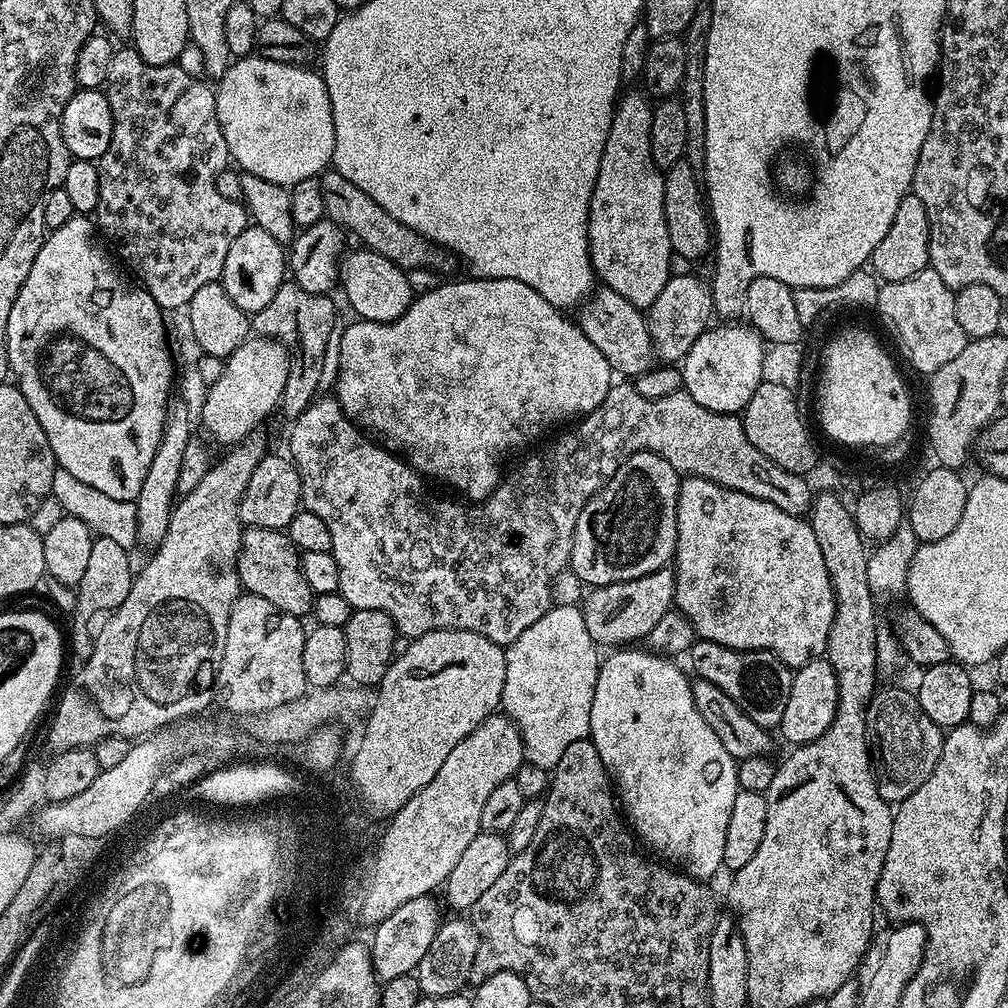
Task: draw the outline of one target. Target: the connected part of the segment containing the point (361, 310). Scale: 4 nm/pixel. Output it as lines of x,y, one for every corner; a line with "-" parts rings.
363,246
357,249
357,252
347,251
340,263
338,284
341,289
344,287
344,296
349,306
356,311
355,315
359,319
370,322
389,324
402,318
414,299
412,284
408,281
409,273
390,262
390,258
382,258
382,254
369,252

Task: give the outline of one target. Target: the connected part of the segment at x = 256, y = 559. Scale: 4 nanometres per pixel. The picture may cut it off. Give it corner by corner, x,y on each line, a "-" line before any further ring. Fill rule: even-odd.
244,528
240,553
236,559
241,589
249,596
266,598
278,610
291,616
307,617
312,610
314,593
303,576
301,553
287,535
278,528

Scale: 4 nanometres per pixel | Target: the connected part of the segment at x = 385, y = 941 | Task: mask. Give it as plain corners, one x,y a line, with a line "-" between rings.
430,894
419,895
394,910
390,917
374,929
370,949
373,970
380,982
415,973
418,962
422,962
442,923
442,915
440,916
438,904
434,899
436,898

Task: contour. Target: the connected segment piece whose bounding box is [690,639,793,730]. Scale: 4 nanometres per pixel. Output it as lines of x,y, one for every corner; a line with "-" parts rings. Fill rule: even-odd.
697,639
690,653
695,675
701,680
714,682
758,726
766,730
779,729
782,714
786,710
786,698
790,698
790,682
793,669
783,664
772,652
743,652
722,646
718,642

